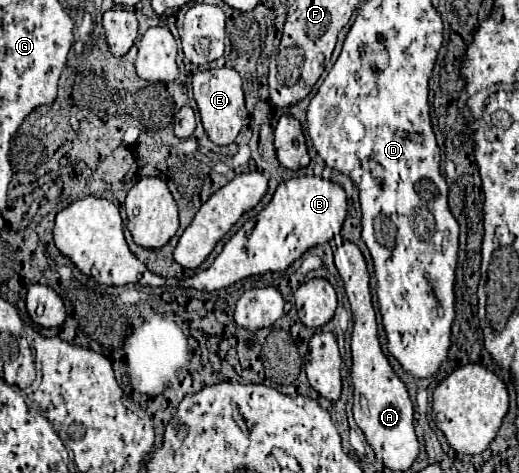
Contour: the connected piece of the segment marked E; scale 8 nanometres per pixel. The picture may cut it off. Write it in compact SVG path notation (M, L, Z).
M209 68L203 72L197 72L193 76L193 96L201 114L203 128L211 142L217 146L227 146L231 144L239 130L243 128L243 122L247 118L245 110L245 98L243 98L243 88L241 88L241 76L233 68Z

